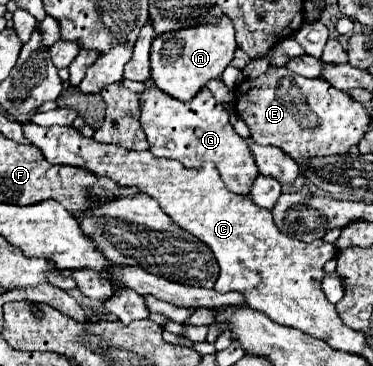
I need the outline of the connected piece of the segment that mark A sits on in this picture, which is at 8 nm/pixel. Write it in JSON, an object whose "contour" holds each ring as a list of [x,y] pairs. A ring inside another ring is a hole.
{"contour":[[[227,16],[219,18],[219,22],[177,30],[175,34],[161,34],[151,44],[151,80],[169,96],[187,102],[209,80],[221,78],[223,70],[233,60],[235,48],[235,30]]]}

